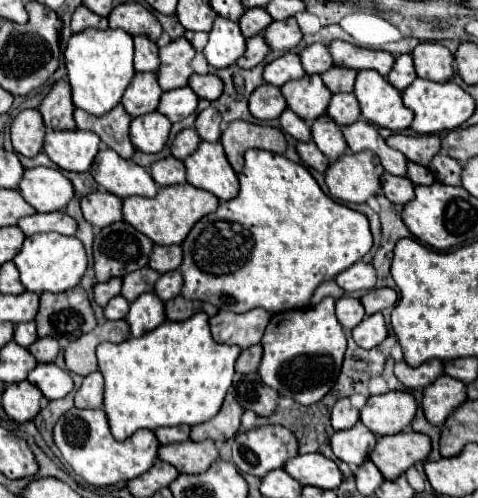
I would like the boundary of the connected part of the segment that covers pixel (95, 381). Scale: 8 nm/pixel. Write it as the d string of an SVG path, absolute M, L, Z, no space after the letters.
M93 372L83 378L81 388L75 392L77 408L101 408L103 406L103 376Z

